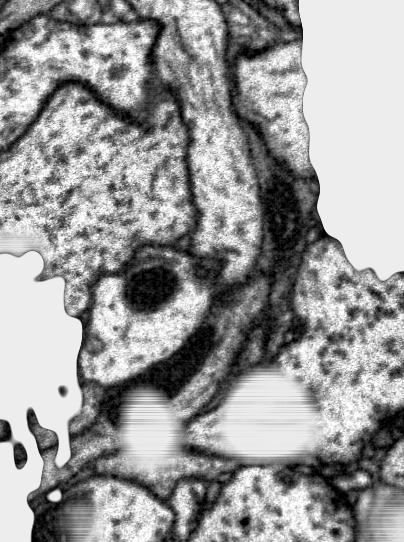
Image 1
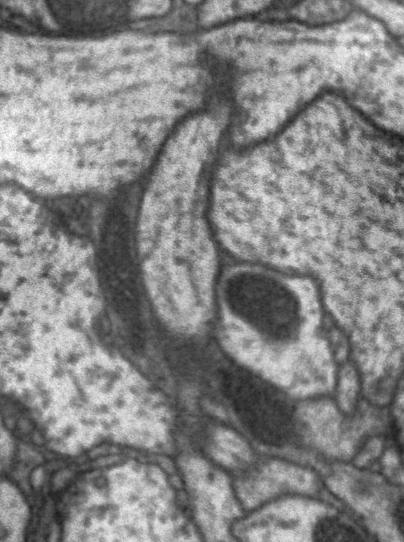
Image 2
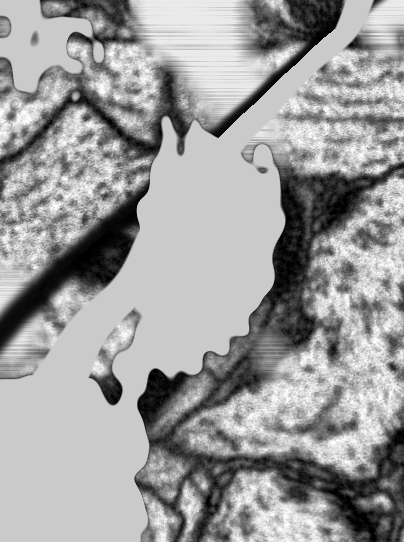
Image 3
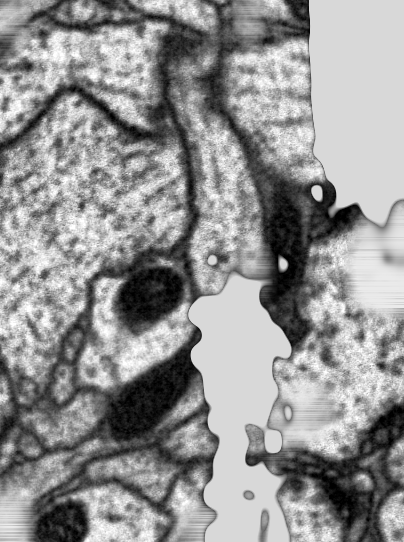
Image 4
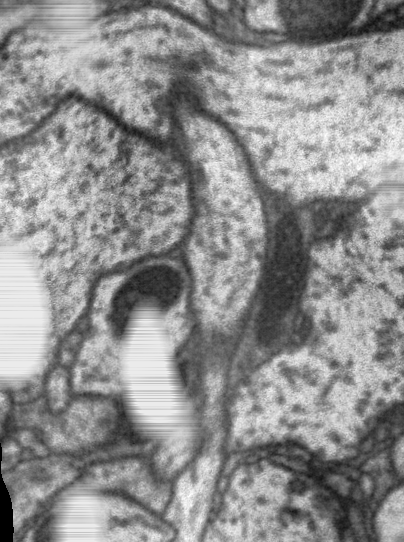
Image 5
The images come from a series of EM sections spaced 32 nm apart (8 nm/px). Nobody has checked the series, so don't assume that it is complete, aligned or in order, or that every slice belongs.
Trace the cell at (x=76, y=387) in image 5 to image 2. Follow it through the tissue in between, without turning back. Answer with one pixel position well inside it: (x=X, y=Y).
(x=272, y=323)

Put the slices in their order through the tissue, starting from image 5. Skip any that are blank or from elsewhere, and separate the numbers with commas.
5, 2, 4, 3, 1

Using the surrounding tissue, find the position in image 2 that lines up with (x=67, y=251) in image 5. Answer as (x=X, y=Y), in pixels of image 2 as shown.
(x=346, y=248)

